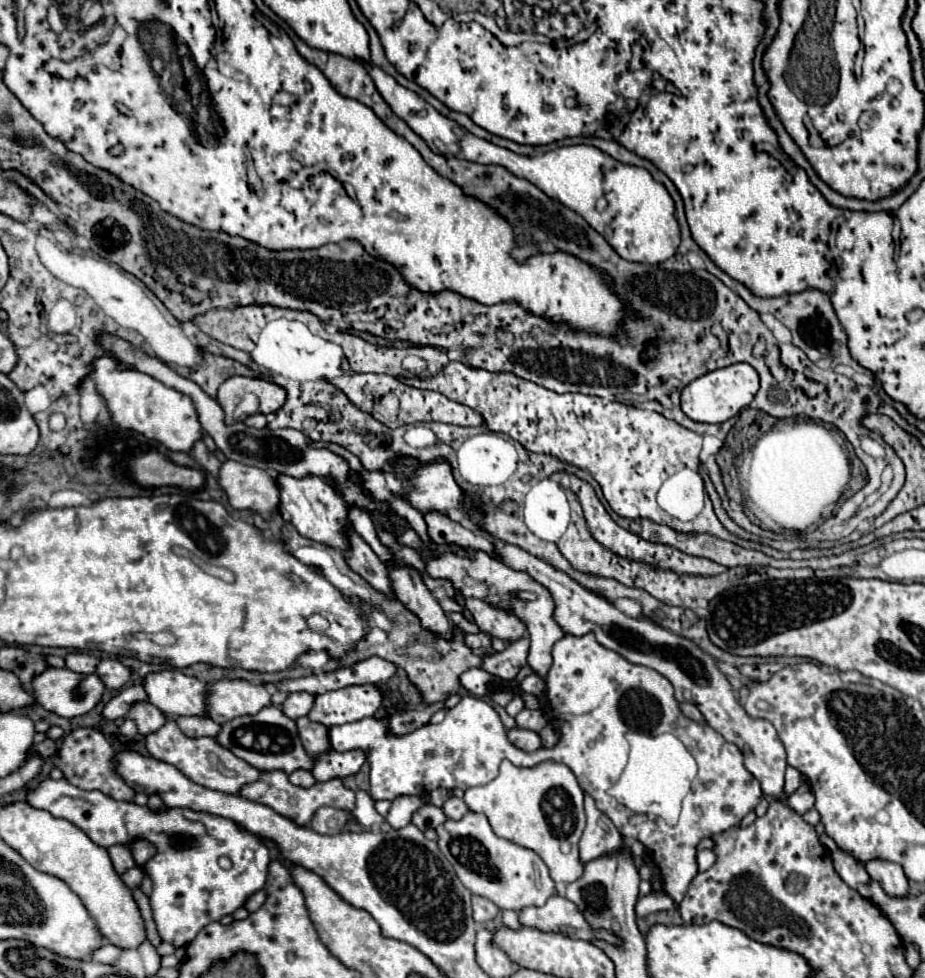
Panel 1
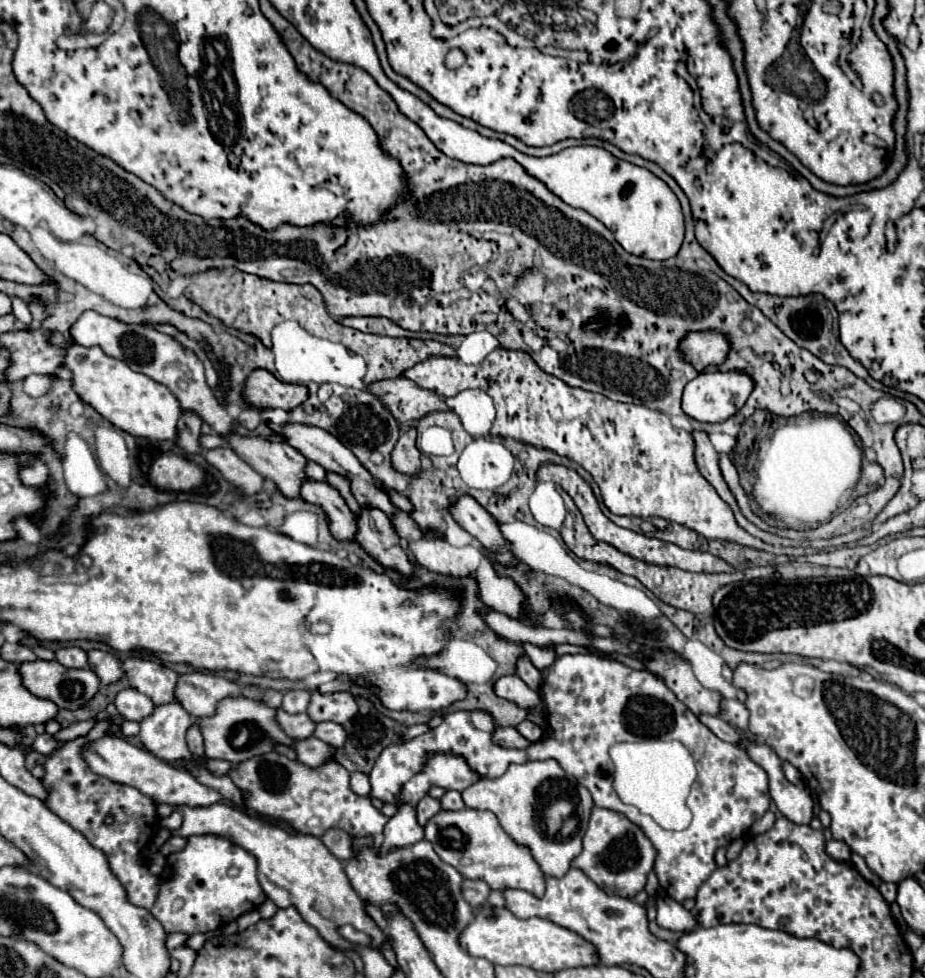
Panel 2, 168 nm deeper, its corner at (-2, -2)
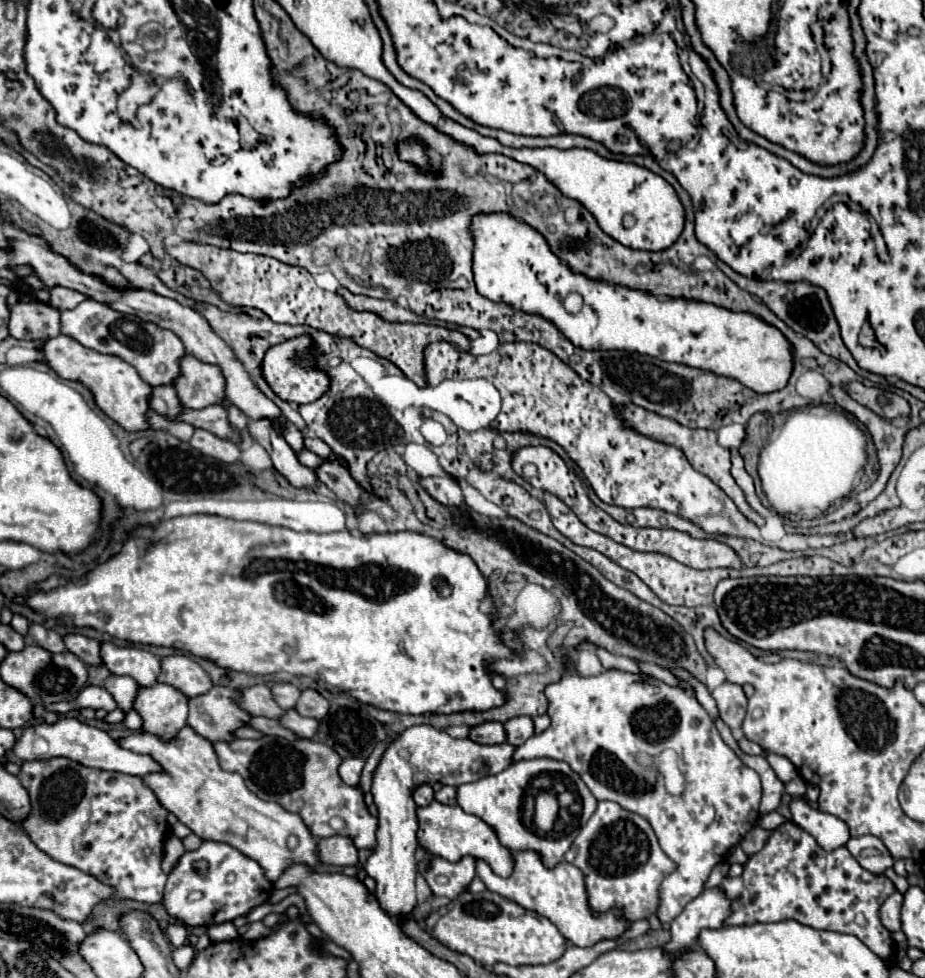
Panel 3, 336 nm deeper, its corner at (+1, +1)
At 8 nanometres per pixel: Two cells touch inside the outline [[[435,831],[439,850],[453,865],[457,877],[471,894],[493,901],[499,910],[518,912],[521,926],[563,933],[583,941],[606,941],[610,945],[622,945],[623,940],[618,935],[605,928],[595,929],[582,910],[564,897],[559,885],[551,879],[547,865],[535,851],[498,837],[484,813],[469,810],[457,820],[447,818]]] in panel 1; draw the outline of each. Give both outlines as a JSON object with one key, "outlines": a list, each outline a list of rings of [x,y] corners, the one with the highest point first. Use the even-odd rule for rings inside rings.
{"outlines":[[[[469,810],[457,820],[447,818],[435,831],[439,850],[453,865],[463,885],[471,894],[493,901],[499,910],[519,912],[523,907],[541,907],[560,892],[541,857],[528,847],[498,837],[484,813]]],[[[563,892],[545,902],[541,907],[523,907],[518,918],[521,926],[535,927],[545,932],[567,934],[568,937],[583,941],[606,941],[610,945],[621,946],[623,940],[613,931],[595,929],[587,921],[582,910],[575,903],[564,897]]]]}

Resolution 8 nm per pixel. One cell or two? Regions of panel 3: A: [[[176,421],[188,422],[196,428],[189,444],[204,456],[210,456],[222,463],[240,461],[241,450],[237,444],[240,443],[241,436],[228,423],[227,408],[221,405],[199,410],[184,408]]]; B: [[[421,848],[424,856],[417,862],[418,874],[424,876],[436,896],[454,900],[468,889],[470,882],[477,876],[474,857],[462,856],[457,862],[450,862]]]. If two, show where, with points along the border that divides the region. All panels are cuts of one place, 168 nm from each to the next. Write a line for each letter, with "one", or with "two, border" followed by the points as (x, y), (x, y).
A: two, border (196, 428), (207, 429), (237, 443)
B: one

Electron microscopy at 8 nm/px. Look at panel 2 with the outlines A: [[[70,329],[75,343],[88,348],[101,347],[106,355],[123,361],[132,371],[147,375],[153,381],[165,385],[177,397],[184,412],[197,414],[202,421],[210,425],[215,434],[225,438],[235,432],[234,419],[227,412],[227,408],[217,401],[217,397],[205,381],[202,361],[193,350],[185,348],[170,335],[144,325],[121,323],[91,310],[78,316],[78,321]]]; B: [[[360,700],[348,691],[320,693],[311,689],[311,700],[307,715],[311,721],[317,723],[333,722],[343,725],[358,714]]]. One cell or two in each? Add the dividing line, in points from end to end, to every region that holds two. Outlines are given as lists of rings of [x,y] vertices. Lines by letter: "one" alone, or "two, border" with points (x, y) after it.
A: one
B: one

